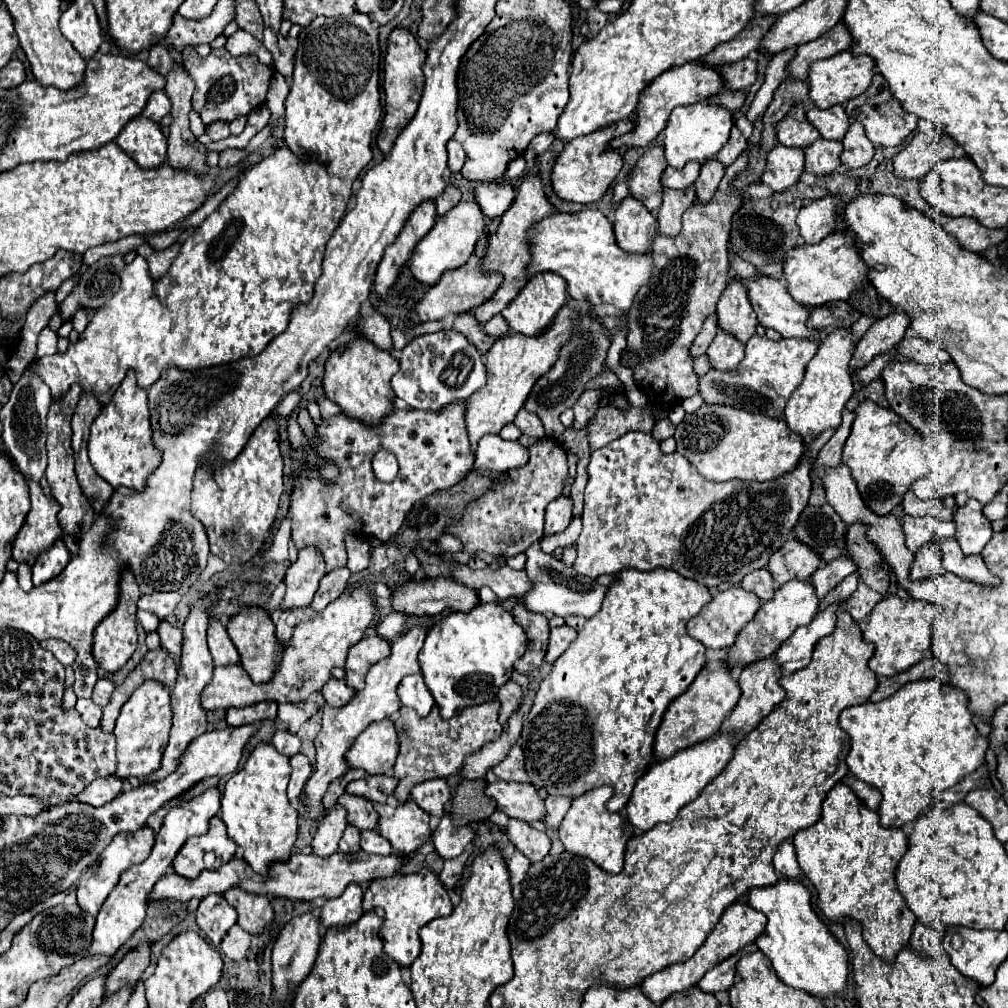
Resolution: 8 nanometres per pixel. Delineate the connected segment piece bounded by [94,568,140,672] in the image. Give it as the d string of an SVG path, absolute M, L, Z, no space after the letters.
M124 568L120 572L118 604L114 612L110 612L110 616L106 616L106 620L102 620L98 628L94 630L94 660L100 662L102 670L108 670L108 672L120 670L128 662L132 652L136 650L136 602L138 598L140 598L140 592L138 592L134 574L130 572L130 568Z

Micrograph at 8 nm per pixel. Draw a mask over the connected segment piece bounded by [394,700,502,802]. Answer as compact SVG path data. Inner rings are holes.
M492 700L486 704L464 708L458 716L450 720L442 720L436 706L426 718L420 718L410 708L402 708L400 718L394 720L400 732L400 754L394 764L394 776L400 780L394 790L396 800L406 802L410 798L410 790L420 782L458 774L464 766L466 756L478 752L482 746L494 742L500 736L502 726L498 722L498 710L498 700Z

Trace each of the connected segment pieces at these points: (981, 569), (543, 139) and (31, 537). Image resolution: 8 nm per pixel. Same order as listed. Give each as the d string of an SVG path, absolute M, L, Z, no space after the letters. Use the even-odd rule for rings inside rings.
M936 538L936 540L942 546L944 568L948 572L960 576L962 580L982 584L986 588L996 588L998 586L998 578L986 568L986 562L982 560L982 556L966 556L966 554L962 554L956 540L946 540L946 538Z
M546 132L546 134L540 134L538 138L534 138L530 144L534 146L536 154L542 154L542 152L552 144L552 142L554 142L554 134L552 134L552 132L550 132L550 134Z
M28 478L28 484L30 484L32 508L26 516L22 530L14 540L12 556L18 564L26 562L28 566L34 566L38 552L52 548L54 542L62 536L62 530L58 524L60 504L54 498L48 498L42 486L36 484L34 480Z

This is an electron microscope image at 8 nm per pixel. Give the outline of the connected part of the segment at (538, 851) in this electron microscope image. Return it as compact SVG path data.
M510 818L506 834L510 838L510 842L524 854L530 858L530 862L538 862L542 860L548 850L550 850L550 840L546 836L546 832L538 826L532 826L528 822L518 822L514 818Z

